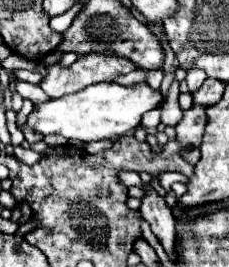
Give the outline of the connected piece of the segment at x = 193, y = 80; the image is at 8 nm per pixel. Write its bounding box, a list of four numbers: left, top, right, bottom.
[185,69,207,93]

